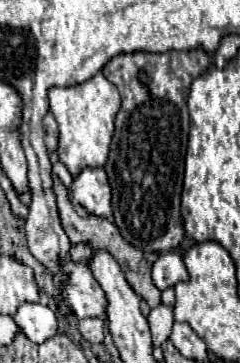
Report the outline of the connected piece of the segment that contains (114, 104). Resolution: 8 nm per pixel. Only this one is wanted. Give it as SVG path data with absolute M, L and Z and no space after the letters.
M101 72L83 84L49 90L49 110L59 124L57 154L73 178L75 174L79 174L79 170L87 166L105 166L111 146L111 134L115 130L115 114L119 112L119 102L121 100L117 88Z

